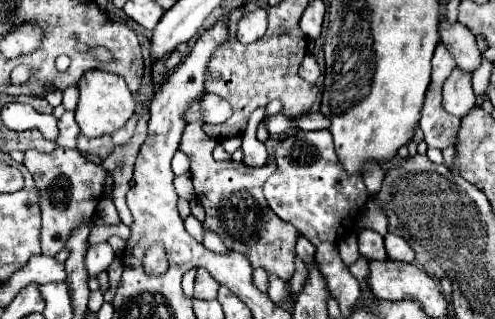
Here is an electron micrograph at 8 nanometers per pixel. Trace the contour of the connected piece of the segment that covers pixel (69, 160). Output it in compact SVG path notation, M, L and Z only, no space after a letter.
M56 147L52 153L40 153L29 149L24 153L23 164L34 175L36 185L40 189L40 209L42 209L42 231L40 231L40 245L42 253L54 257L62 251L66 237L70 231L82 221L92 219L96 205L102 197L102 183L108 171L86 157L80 155L78 149Z

